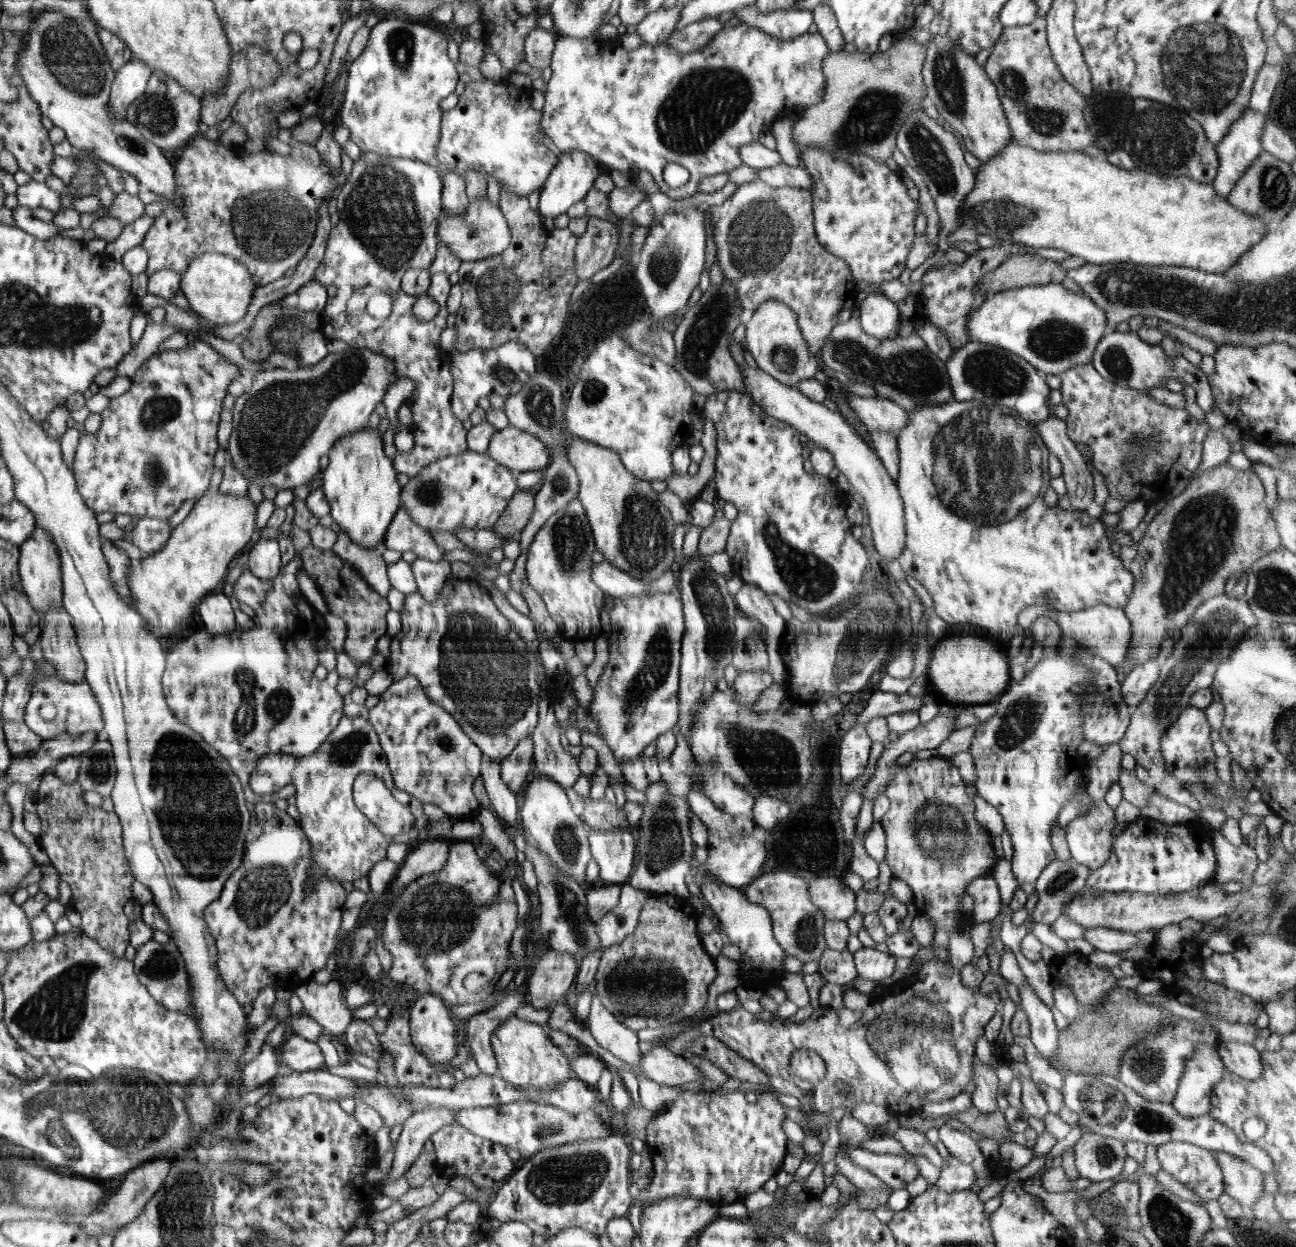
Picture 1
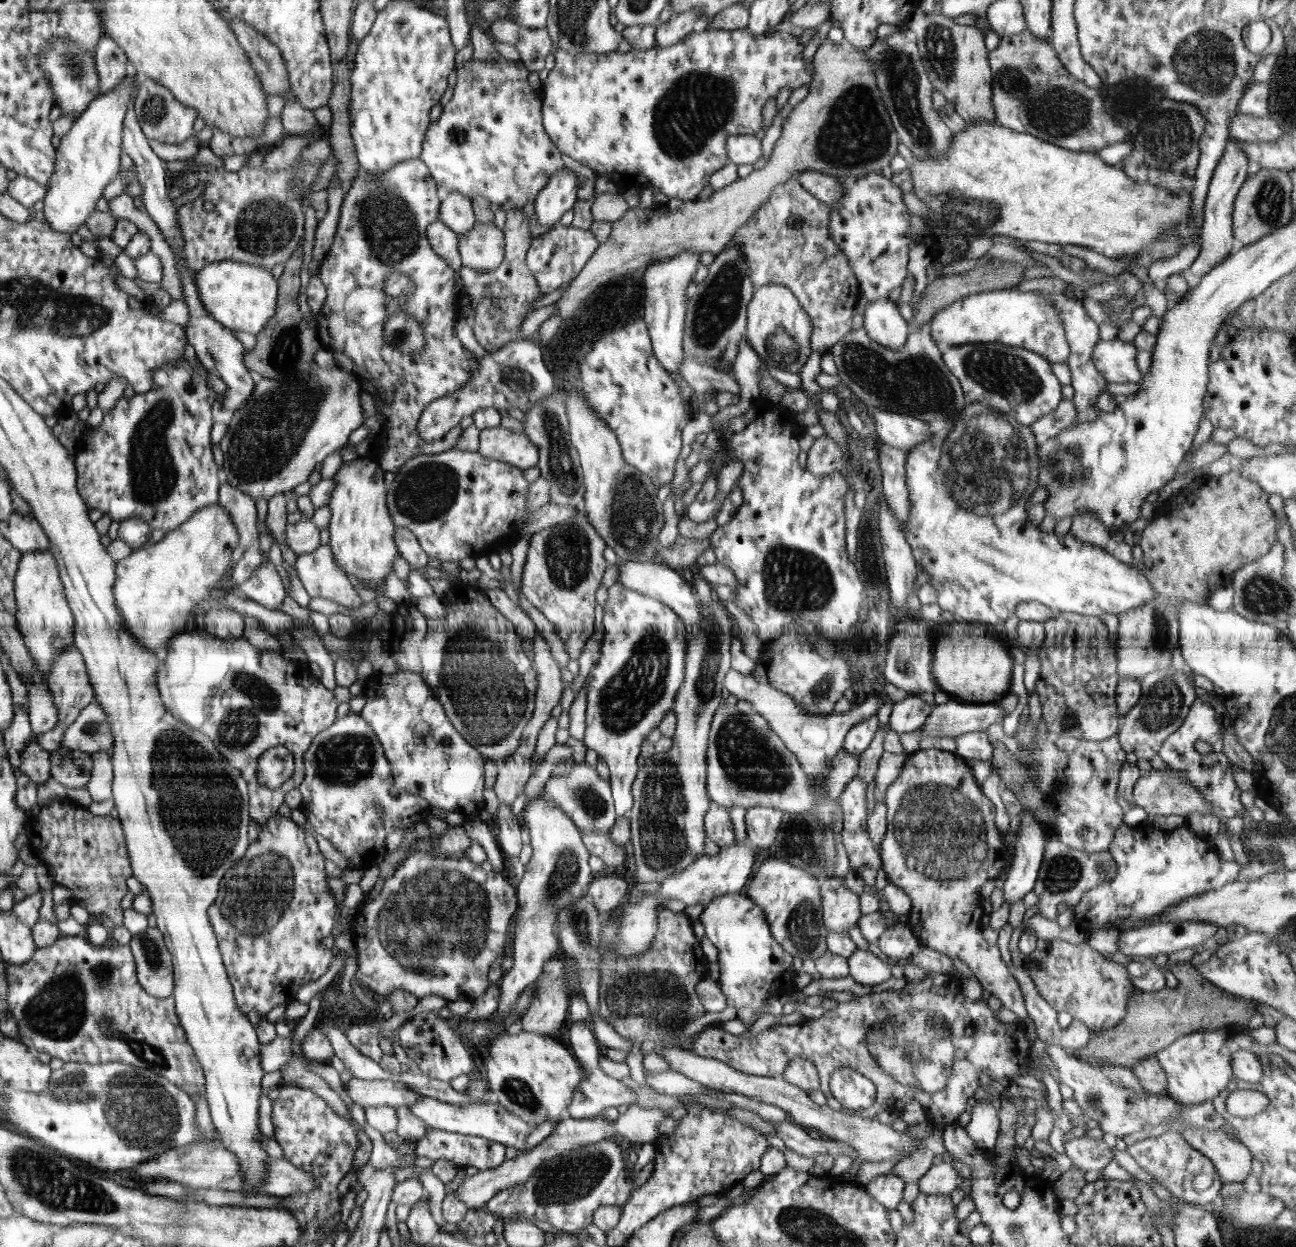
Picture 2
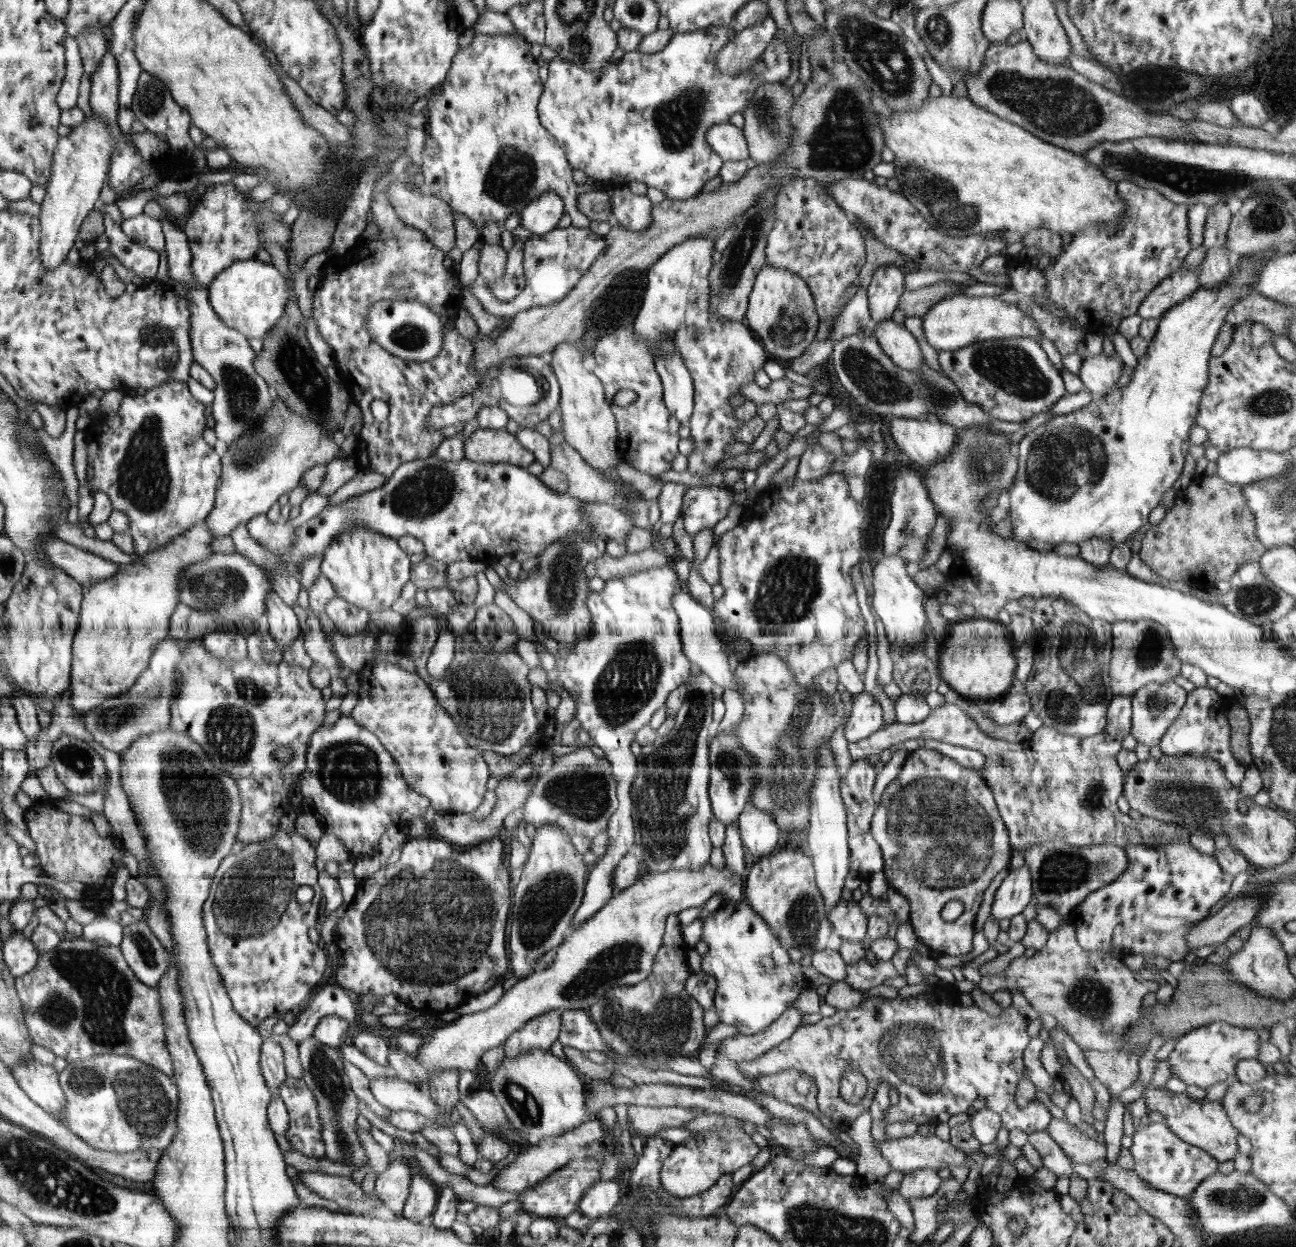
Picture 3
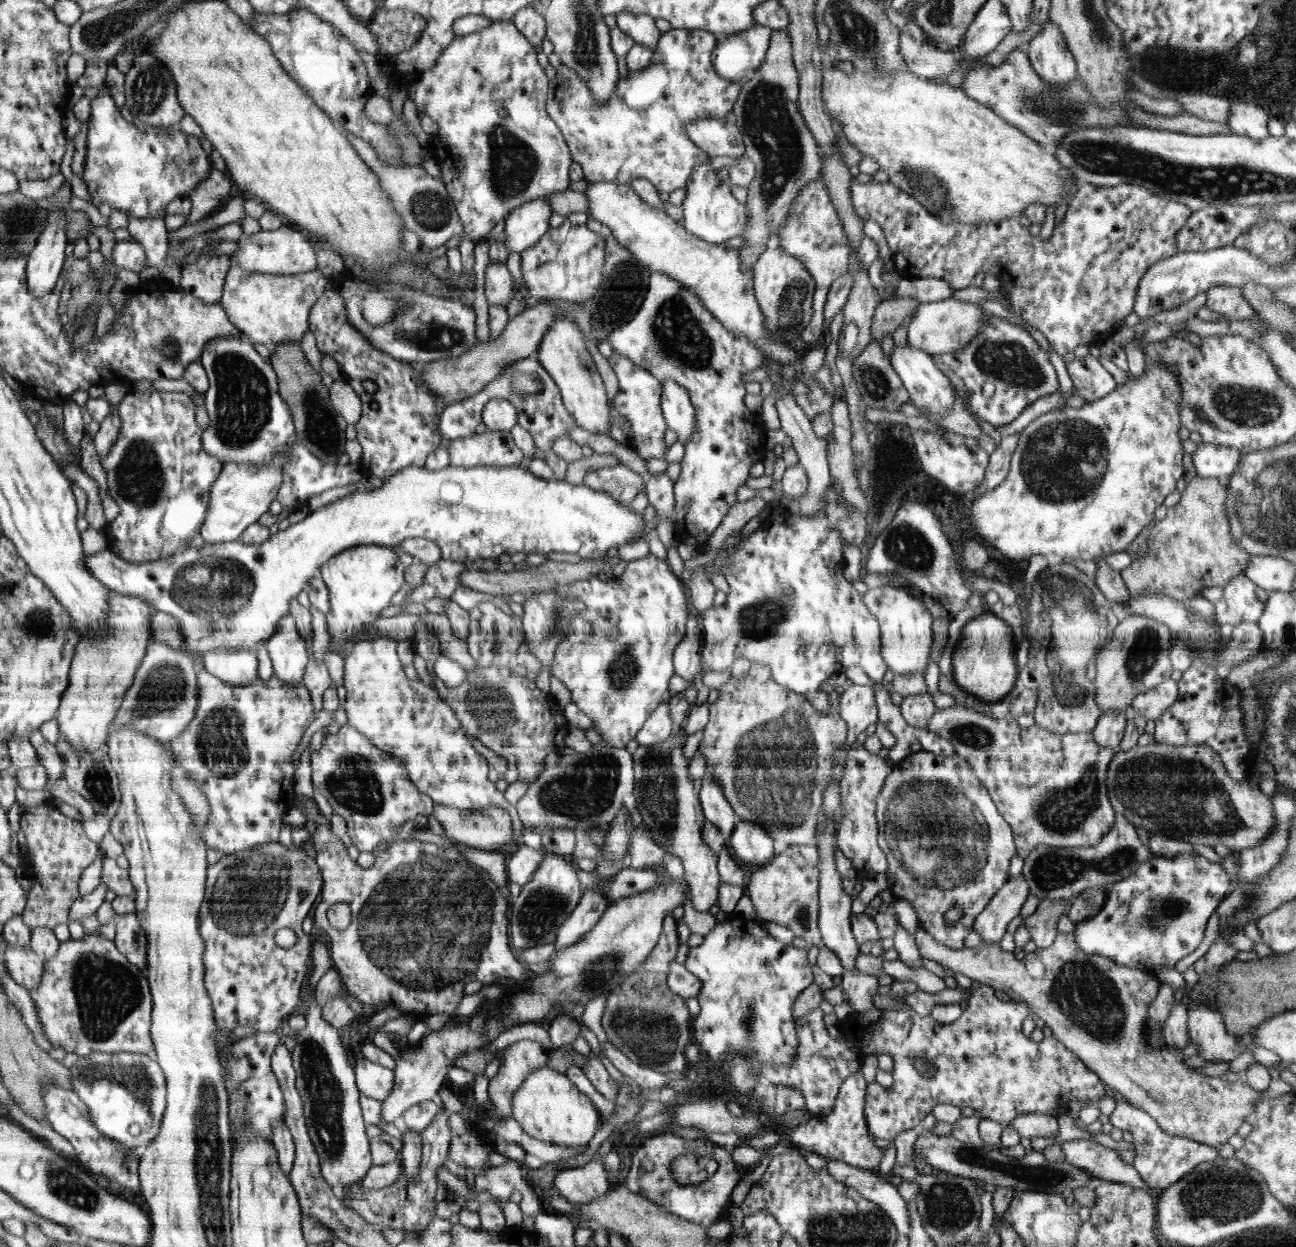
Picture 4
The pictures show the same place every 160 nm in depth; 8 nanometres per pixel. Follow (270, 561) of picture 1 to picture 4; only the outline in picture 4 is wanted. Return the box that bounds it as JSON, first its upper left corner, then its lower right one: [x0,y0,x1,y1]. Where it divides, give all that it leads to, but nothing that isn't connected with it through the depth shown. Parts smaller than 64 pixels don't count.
[266,614,308,686]

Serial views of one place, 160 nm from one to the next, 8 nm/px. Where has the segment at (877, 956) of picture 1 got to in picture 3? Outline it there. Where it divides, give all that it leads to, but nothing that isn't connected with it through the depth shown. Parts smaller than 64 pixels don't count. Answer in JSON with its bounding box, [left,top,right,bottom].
[846,958,899,990]

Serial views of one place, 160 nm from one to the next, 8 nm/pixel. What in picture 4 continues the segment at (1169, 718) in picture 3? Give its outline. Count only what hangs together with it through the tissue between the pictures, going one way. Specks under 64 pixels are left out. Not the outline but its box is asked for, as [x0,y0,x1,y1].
[1131,679,1179,720]

